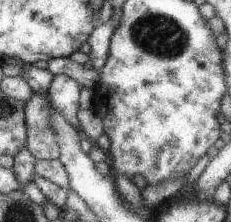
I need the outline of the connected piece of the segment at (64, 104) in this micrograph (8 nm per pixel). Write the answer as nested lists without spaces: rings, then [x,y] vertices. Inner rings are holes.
[[[55,75],[47,91],[53,109],[71,123],[79,127],[77,113],[80,107],[81,86],[75,79],[65,75]]]

